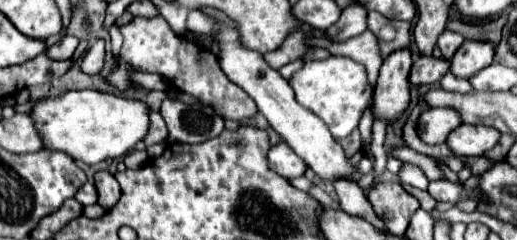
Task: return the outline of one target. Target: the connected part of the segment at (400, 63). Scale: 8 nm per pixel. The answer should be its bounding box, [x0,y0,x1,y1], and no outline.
[373,49,411,121]

